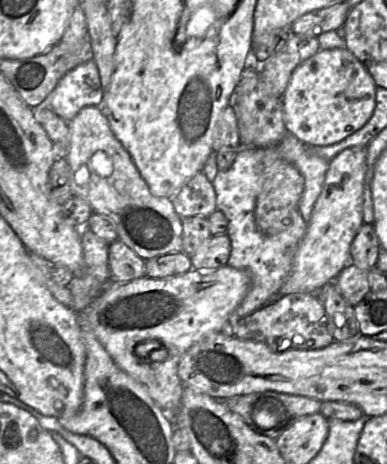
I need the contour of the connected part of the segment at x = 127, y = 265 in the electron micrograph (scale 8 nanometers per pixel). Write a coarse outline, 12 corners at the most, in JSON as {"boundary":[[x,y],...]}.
{"boundary":[[121,240],[109,244],[112,283],[145,277],[145,261]]}

